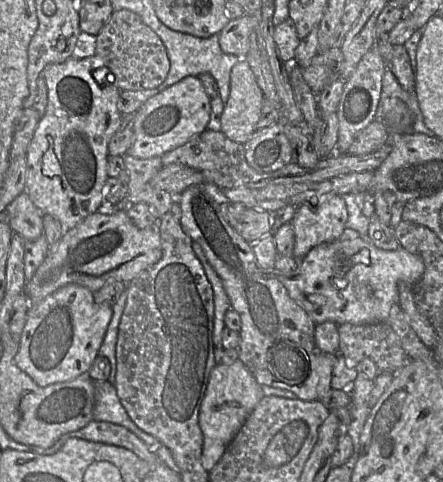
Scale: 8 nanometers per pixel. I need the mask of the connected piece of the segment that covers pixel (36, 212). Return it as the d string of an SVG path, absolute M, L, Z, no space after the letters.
M26 192L18 195L5 209L7 223L24 240L34 241L43 234L43 214Z

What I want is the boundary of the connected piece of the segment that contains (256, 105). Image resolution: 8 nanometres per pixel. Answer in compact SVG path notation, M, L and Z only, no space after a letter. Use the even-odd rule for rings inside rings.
M240 59L230 73L230 94L221 114L221 131L232 141L245 144L257 129L264 94L246 60Z

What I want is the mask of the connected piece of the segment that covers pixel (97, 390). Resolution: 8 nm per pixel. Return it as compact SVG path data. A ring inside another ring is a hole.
M93 381L94 384L94 407L93 419L96 421L111 422L125 427L134 433L151 449L162 445L158 439L141 430L129 417L123 407L116 388L108 382Z

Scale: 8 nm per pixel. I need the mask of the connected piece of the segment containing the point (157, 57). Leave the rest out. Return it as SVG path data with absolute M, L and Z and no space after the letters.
M130 10L113 11L101 31L94 38L94 42L94 56L103 63L103 67L97 70L102 71L104 80L109 79L108 73L113 74L115 78L112 84L115 84L120 91L153 89L158 87L167 76L170 62L164 44L158 35Z

